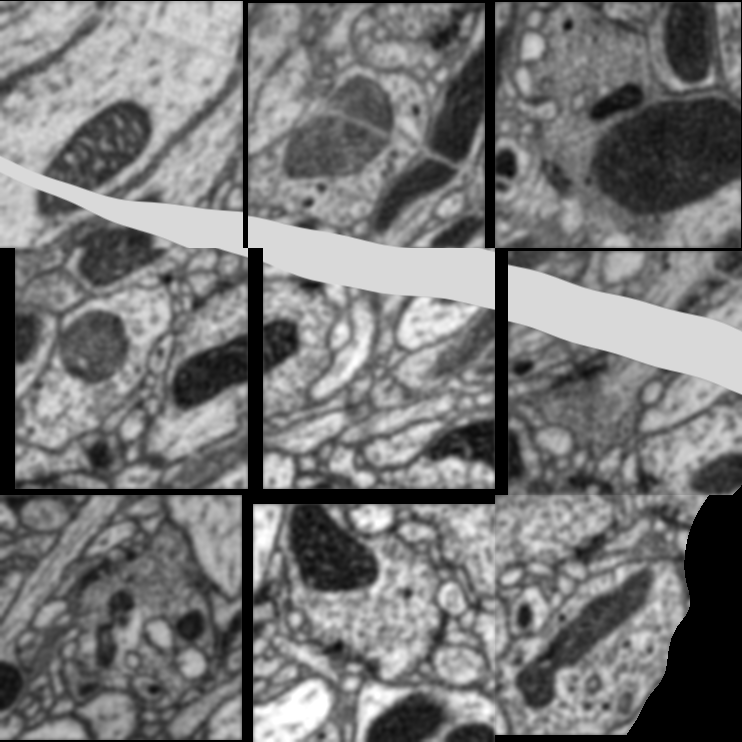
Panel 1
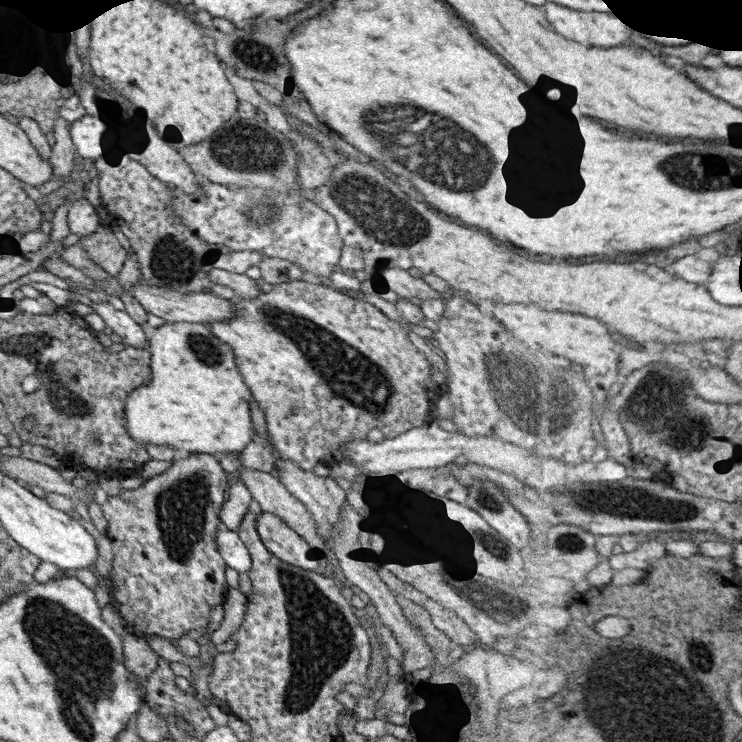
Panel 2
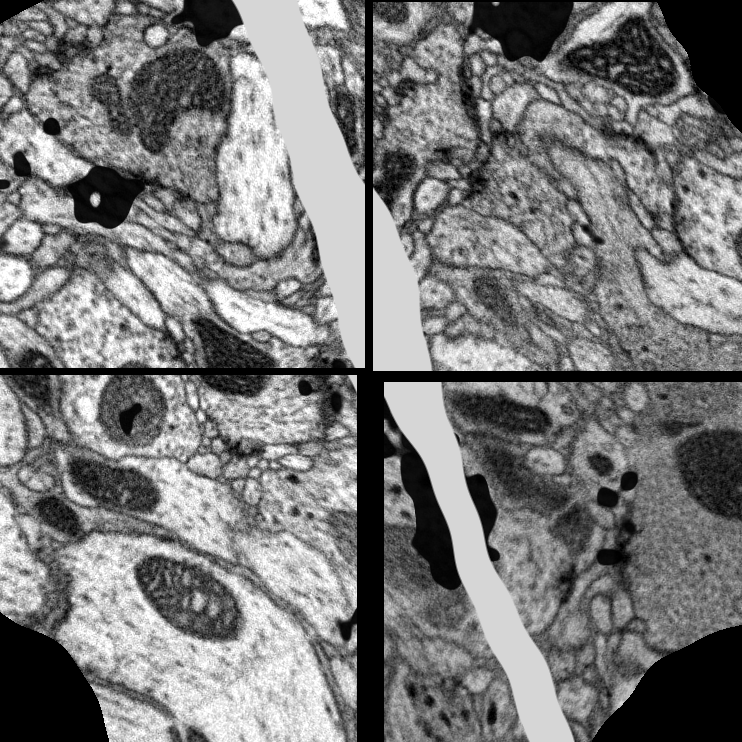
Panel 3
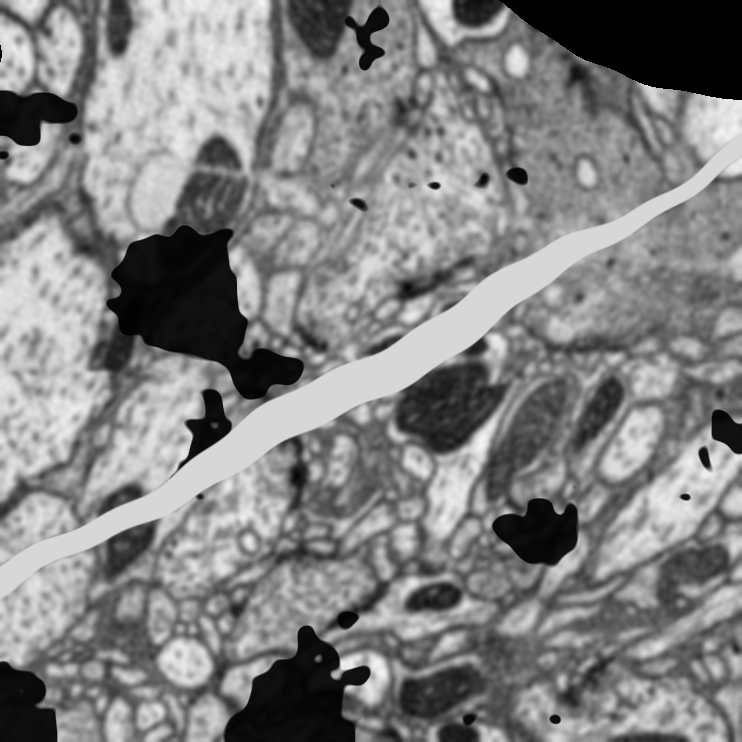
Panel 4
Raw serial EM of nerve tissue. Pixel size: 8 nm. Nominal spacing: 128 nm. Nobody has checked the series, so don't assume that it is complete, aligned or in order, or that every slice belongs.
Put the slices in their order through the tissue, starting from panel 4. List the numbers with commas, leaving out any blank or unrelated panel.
4, 3, 1, 2

